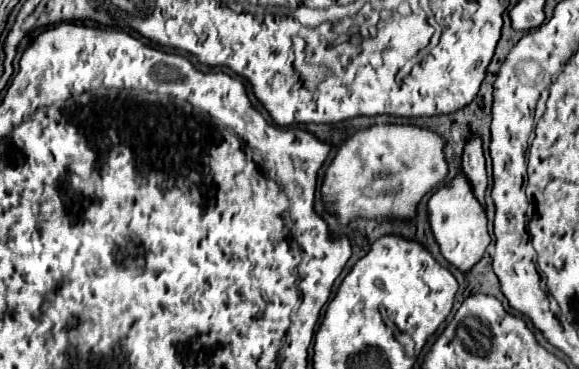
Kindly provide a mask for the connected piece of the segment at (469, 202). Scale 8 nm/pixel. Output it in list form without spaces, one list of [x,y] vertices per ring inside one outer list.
[[[464,172],[456,174],[448,184],[432,194],[428,200],[428,222],[442,256],[462,272],[468,272],[484,256],[486,246],[490,244],[486,208],[474,196],[472,184],[466,180]]]

